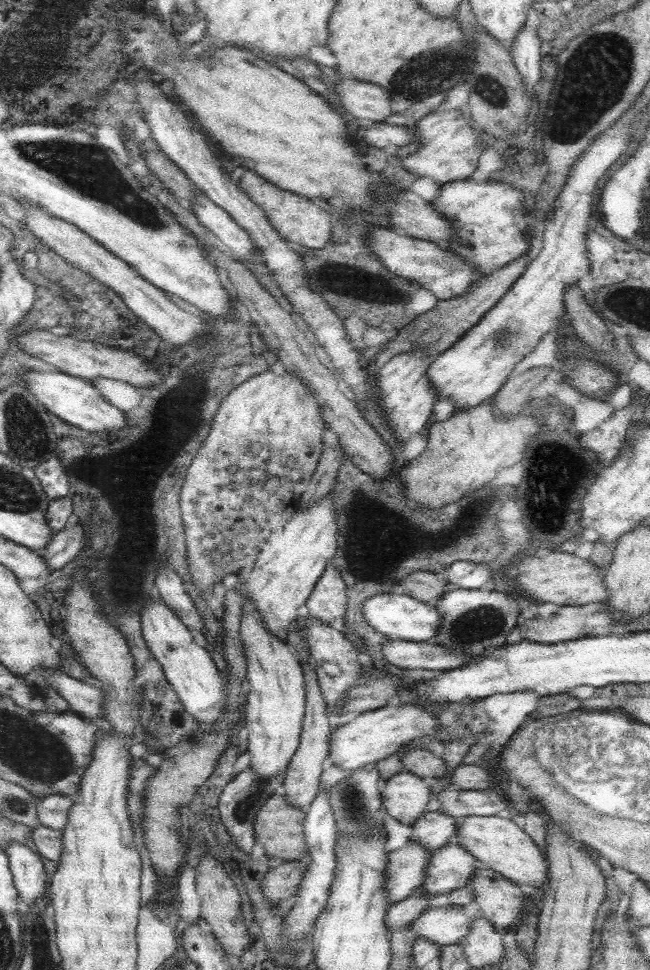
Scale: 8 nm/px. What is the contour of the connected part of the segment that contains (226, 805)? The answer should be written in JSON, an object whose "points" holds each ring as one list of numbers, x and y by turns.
{"points":[[250,766,243,771,234,775,232,779,221,789,216,800,217,814,219,814,219,822,225,827,227,834,231,835,233,845,241,853,249,855,251,849,255,846,255,834,253,833,253,822,255,812,263,804,264,800,270,798,273,790,281,787,284,773,268,776,267,778,259,778,250,769]]}

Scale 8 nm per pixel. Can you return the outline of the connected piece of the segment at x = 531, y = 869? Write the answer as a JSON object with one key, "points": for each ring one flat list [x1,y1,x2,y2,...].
{"points":[[465,816,456,821,456,840,471,857,477,866,497,872,501,877,518,886,531,886,544,889,547,884,547,862,539,846,523,832,521,826,499,816]]}

